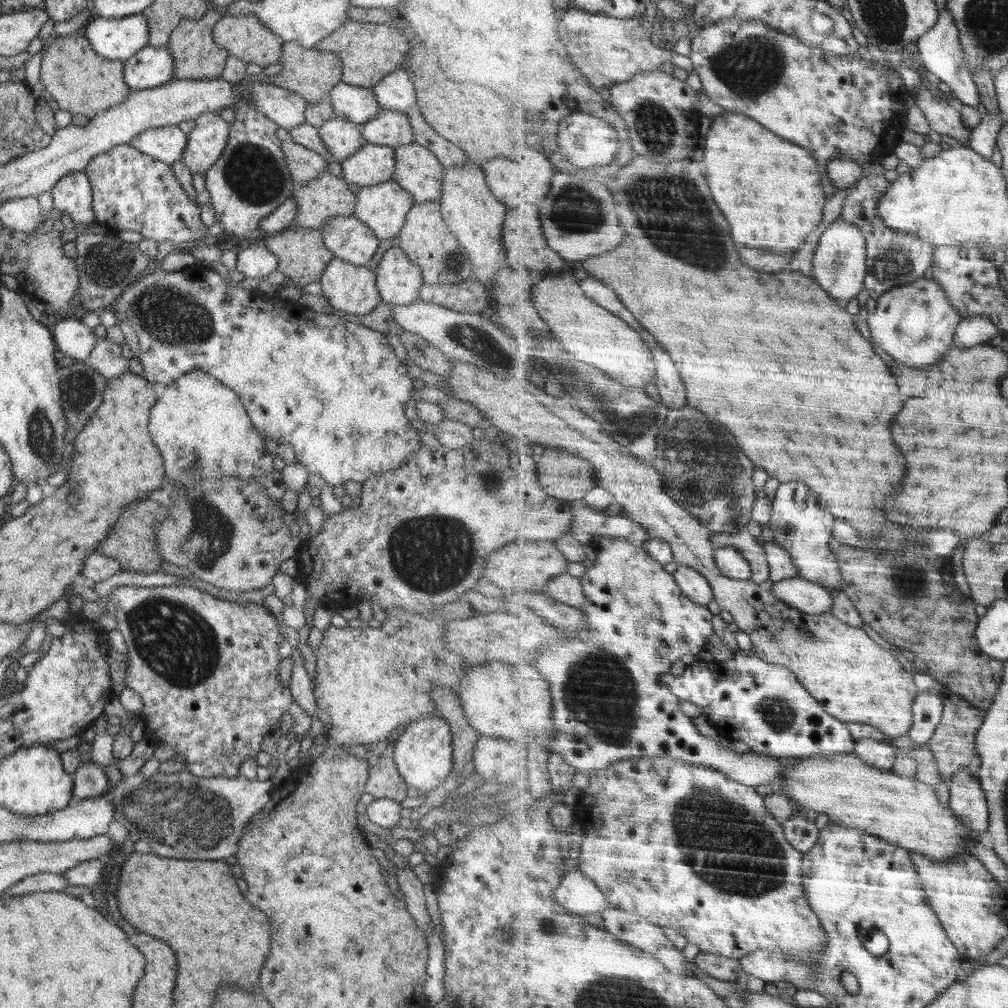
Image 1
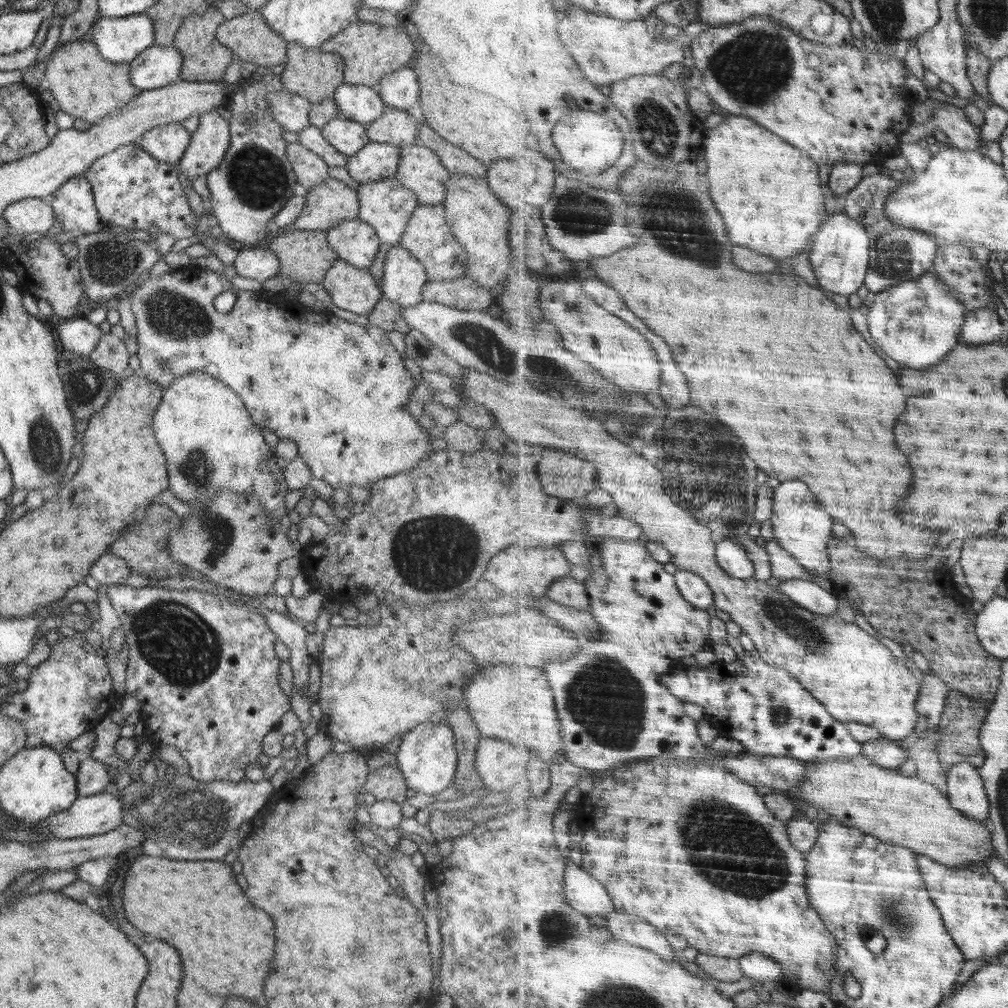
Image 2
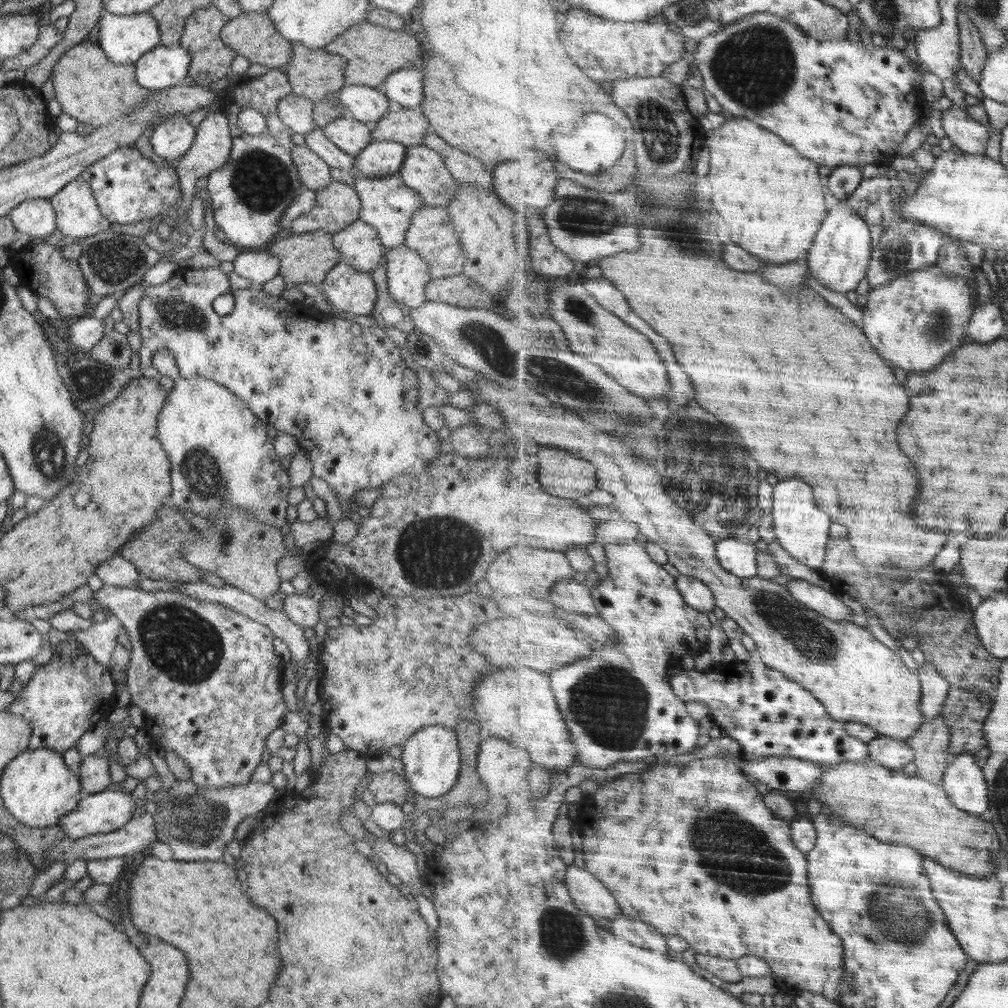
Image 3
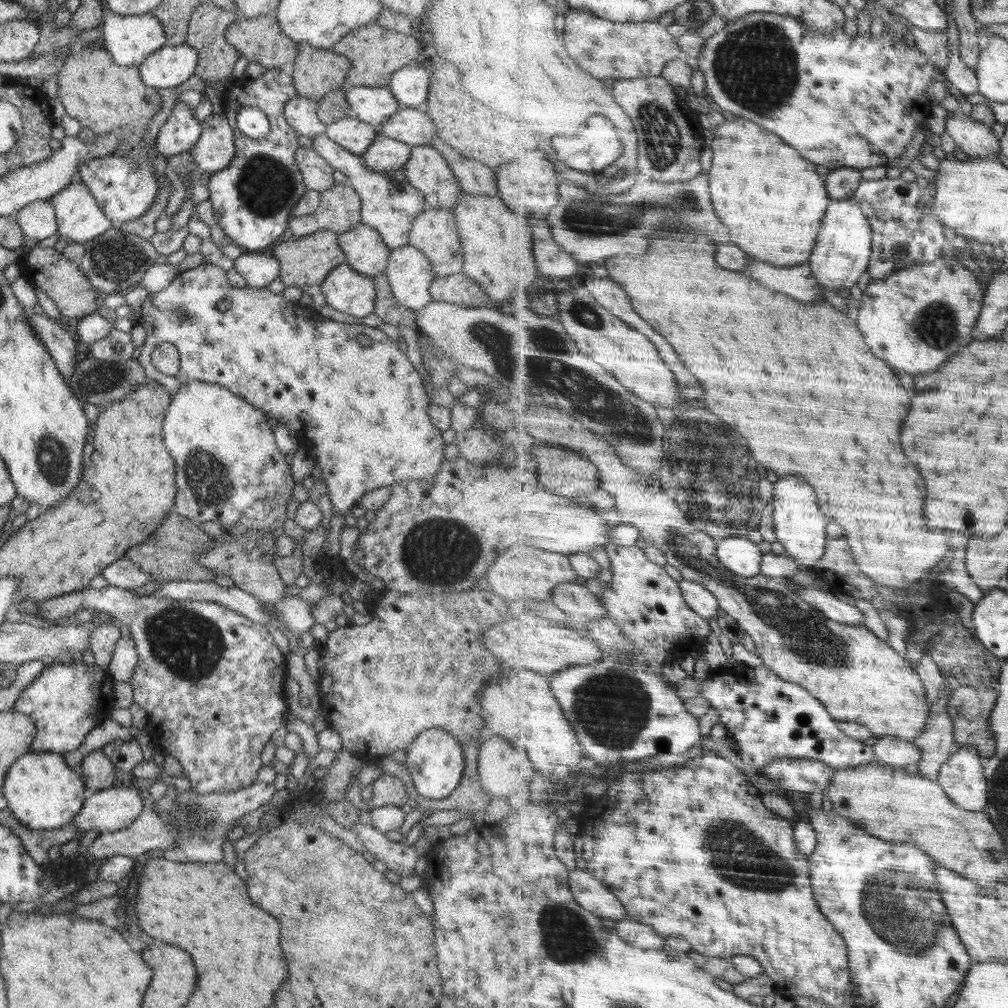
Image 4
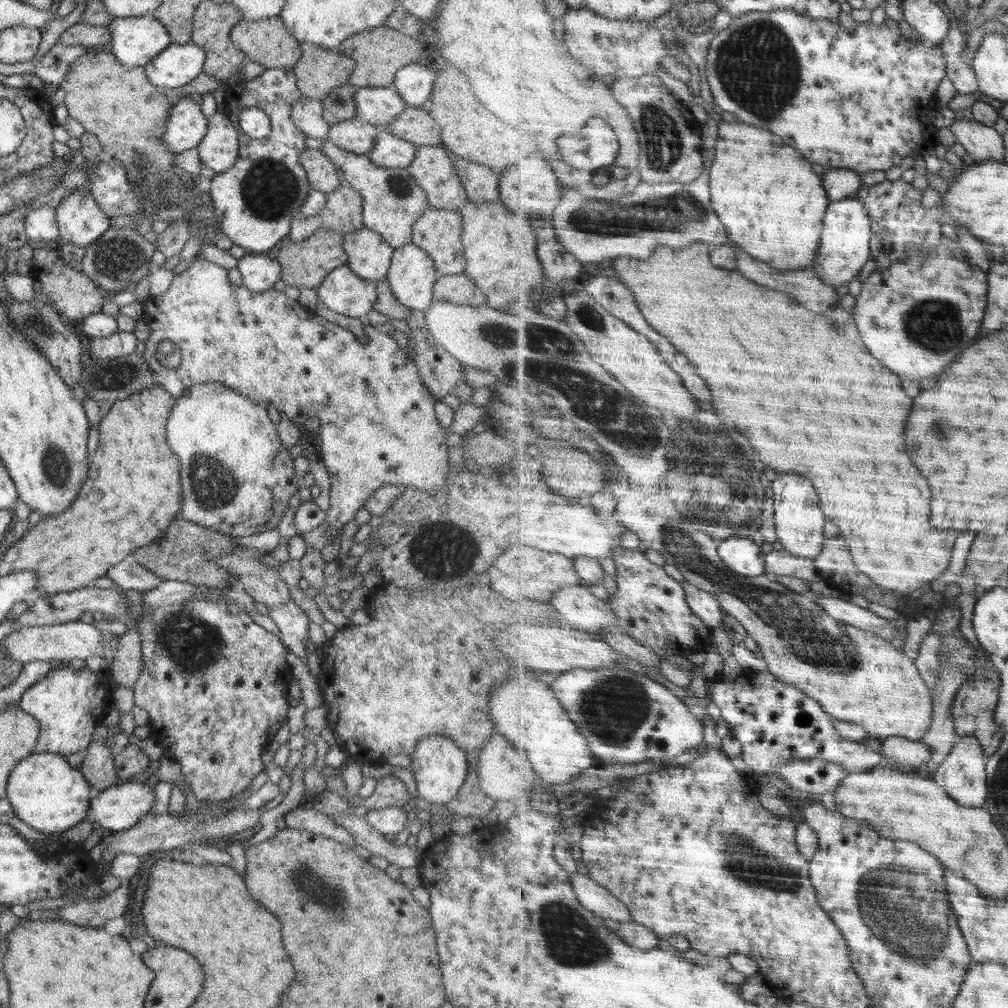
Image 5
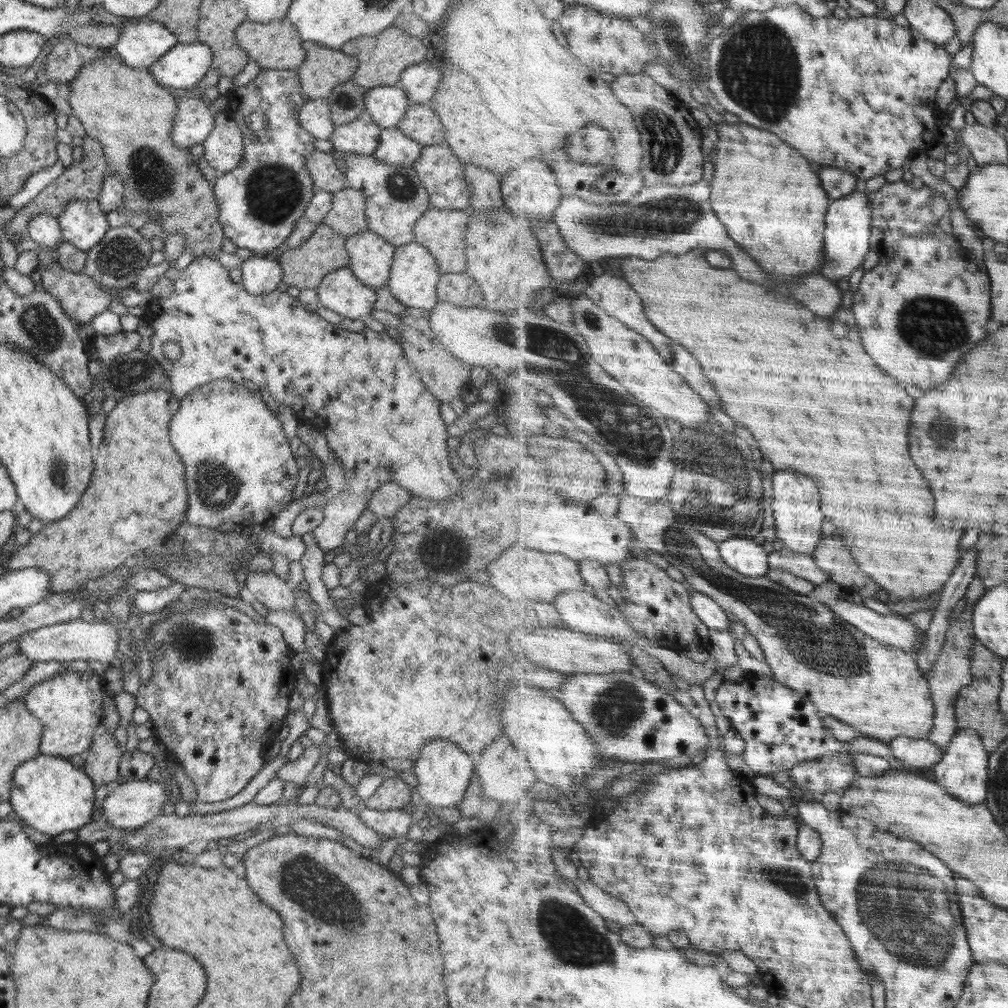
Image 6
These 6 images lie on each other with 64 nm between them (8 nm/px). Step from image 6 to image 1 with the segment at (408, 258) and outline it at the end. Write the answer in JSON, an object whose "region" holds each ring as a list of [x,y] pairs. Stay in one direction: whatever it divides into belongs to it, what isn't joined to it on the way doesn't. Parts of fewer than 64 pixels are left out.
{"region":[[[399,246],[382,254],[376,268],[376,288],[382,302],[408,306],[419,300],[422,285],[422,269],[412,263]]]}

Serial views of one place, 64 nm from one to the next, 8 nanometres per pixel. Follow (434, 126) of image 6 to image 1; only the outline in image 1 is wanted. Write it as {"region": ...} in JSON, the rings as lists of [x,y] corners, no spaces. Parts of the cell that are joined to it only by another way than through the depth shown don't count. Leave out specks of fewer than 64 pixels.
{"region":[[[382,109],[374,120],[360,124],[367,143],[396,147],[414,143],[410,117],[403,111]]]}

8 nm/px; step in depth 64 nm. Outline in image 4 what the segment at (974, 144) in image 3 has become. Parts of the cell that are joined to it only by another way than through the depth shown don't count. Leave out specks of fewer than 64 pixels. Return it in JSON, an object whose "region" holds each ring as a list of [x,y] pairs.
{"region":[[[960,111],[949,112],[946,130],[958,147],[970,158],[998,159],[1002,152],[1002,140],[994,134],[991,126],[980,122]]]}

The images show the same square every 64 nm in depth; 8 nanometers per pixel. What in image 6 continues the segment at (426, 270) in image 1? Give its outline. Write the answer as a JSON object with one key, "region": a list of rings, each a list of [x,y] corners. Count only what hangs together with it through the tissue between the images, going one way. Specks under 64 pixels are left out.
{"region":[[[432,206],[417,221],[414,228],[414,240],[426,247],[443,273],[459,273],[466,270],[467,256],[464,234],[470,222],[468,211],[439,209]]]}

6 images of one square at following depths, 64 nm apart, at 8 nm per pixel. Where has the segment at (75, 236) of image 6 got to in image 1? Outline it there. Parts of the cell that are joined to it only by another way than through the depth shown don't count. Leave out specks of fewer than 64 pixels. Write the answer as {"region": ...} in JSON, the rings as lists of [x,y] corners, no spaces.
{"region":[[[72,172],[60,178],[54,184],[50,196],[53,208],[64,212],[74,224],[82,224],[84,228],[96,226],[91,184],[83,172]]]}

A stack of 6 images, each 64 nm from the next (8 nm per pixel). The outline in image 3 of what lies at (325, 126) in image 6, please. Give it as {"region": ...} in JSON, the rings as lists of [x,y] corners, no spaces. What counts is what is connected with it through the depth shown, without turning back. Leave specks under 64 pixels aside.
{"region":[[[294,93],[286,94],[278,100],[278,117],[296,134],[308,134],[319,128],[314,121],[313,104],[310,99]]]}

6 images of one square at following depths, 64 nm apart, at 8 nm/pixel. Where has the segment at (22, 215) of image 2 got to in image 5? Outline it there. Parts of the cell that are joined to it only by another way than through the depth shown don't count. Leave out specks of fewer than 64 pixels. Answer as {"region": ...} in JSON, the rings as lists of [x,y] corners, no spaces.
{"region":[[[38,206],[28,210],[24,220],[25,233],[29,241],[52,242],[60,241],[55,210],[48,206]]]}

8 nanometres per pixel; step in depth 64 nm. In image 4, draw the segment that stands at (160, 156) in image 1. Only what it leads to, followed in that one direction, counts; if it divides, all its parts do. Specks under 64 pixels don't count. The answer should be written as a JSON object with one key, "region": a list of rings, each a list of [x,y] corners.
{"region":[[[178,101],[160,128],[155,146],[162,156],[173,157],[190,152],[202,134],[202,123],[194,117],[194,108]]]}

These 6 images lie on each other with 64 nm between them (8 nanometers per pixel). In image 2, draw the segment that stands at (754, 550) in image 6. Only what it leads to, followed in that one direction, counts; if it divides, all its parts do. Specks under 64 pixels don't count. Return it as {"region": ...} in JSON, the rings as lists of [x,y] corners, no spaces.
{"region":[[[734,539],[718,541],[717,559],[722,568],[736,578],[751,579],[756,577],[756,563],[750,557],[750,550]]]}

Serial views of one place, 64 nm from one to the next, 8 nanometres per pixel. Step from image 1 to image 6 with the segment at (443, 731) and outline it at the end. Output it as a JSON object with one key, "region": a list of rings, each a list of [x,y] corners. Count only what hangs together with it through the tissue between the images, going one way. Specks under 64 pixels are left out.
{"region":[[[442,738],[426,740],[411,771],[416,775],[417,789],[423,798],[423,803],[436,808],[452,808],[464,798],[467,786],[474,776],[475,756],[462,750],[457,744]]]}

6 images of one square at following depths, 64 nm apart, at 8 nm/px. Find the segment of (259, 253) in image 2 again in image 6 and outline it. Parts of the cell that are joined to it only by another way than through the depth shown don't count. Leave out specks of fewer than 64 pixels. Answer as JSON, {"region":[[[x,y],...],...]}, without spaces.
{"region":[[[257,255],[244,260],[239,266],[242,271],[241,284],[254,296],[268,294],[278,288],[283,281],[282,267],[278,260],[265,255]]]}

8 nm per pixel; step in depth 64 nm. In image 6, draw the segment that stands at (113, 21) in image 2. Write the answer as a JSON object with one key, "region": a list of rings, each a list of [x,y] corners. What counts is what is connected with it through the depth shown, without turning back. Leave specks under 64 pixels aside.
{"region":[[[146,18],[134,22],[120,21],[116,21],[120,27],[120,38],[114,46],[129,67],[148,69],[179,43],[176,35],[158,22]]]}

